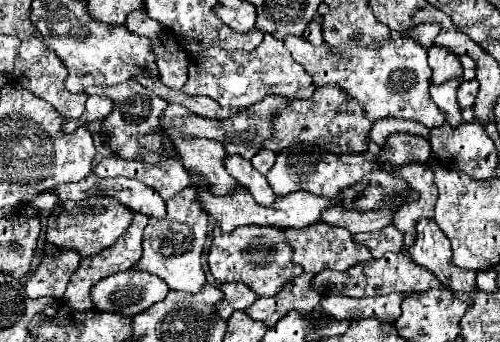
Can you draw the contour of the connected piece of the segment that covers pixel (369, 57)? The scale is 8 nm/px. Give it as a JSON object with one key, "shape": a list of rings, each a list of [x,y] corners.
{"shape":[[[286,36],[284,44],[286,44],[286,48],[290,48],[294,60],[298,64],[302,64],[306,68],[306,72],[310,72],[316,88],[328,86],[328,84],[340,86],[344,92],[348,92],[352,98],[356,98],[362,104],[362,108],[366,110],[366,116],[370,116],[370,120],[404,118],[404,120],[416,120],[416,122],[424,124],[426,128],[436,128],[446,122],[442,112],[438,108],[434,108],[434,104],[430,100],[428,84],[430,84],[432,70],[426,62],[426,50],[420,44],[410,44],[410,40],[398,38],[398,40],[390,40],[390,44],[386,44],[386,48],[358,48],[358,44],[350,44],[350,48],[330,48],[328,44],[326,44],[326,48],[312,48],[310,42],[306,42],[304,38],[298,38],[298,36]]]}

